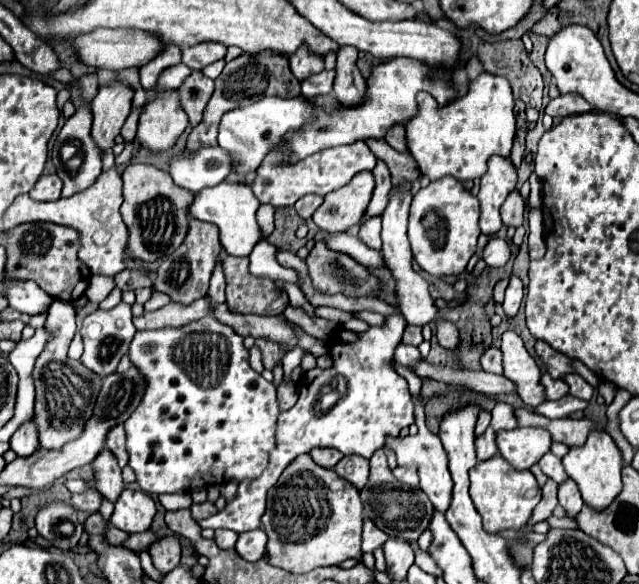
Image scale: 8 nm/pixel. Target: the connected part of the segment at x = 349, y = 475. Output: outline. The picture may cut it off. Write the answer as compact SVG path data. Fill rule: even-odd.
M349 455L349 457L343 457L337 467L333 467L335 473L343 479L347 479L353 487L357 487L359 491L367 485L367 479L369 479L369 461L367 459L361 459L359 455Z

